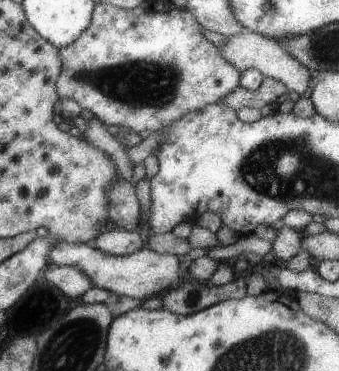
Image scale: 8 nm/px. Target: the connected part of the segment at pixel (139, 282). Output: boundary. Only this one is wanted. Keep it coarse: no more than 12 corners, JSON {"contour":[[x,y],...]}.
{"contour":[[64,241],[50,263],[99,289],[138,300],[188,279],[177,255],[104,254]]}

